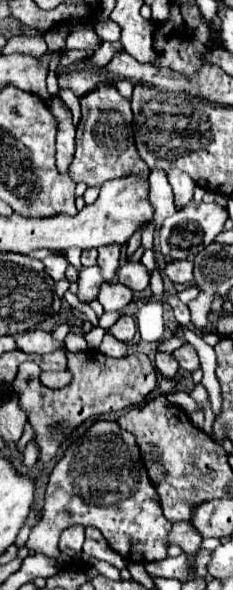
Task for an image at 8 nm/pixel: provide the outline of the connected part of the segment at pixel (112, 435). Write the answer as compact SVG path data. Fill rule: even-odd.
M95 422L89 434L57 462L49 476L41 518L31 528L25 546L57 560L59 536L65 528L75 524L99 528L111 550L123 556L133 554L133 562L163 560L167 556L167 532L171 522L165 520L161 512L157 492L141 462L135 436L119 428L117 422Z

